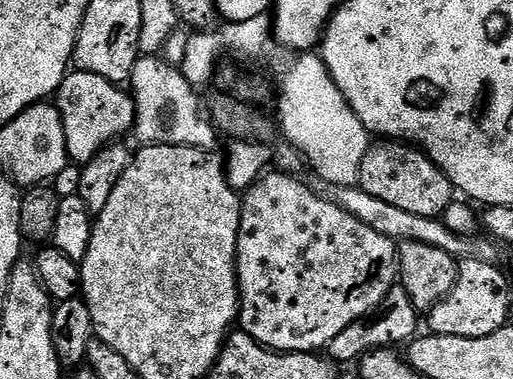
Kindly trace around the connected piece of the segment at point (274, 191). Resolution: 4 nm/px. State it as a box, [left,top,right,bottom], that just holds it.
[235,172,397,352]

